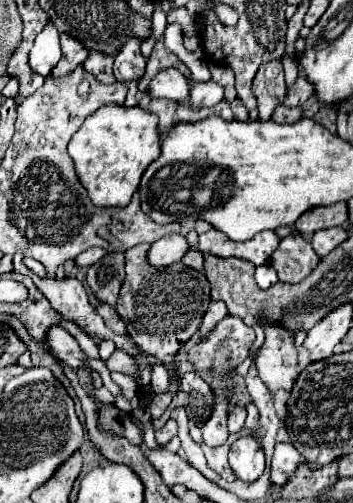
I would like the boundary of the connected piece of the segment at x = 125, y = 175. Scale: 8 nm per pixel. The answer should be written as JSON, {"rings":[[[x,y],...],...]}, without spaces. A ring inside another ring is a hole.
{"rings":[[[103,106],[73,134],[67,150],[75,164],[75,174],[89,194],[89,200],[99,208],[125,208],[131,196],[137,192],[141,174],[159,158],[159,132],[157,116],[135,108]]]}

